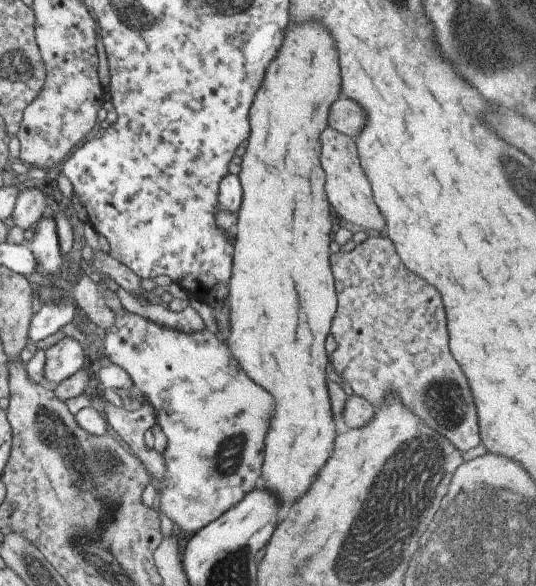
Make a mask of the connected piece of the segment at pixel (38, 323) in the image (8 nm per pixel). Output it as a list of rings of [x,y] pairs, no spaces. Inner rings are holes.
[[[66,294],[62,300],[46,302],[38,313],[30,320],[28,336],[35,343],[52,336],[66,324],[72,322],[74,315],[74,300],[72,295]]]

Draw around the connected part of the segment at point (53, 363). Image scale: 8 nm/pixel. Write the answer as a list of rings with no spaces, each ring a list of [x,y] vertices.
[[[65,336],[45,350],[45,365],[39,377],[61,383],[90,360],[81,343]]]

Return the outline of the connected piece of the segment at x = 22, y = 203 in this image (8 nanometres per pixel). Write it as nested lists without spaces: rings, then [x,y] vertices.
[[[19,185],[19,192],[11,216],[16,227],[28,230],[43,218],[42,214],[51,202],[46,200],[46,194],[40,188],[26,188]]]

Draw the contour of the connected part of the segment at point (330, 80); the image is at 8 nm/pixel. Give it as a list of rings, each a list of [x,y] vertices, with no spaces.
[[[304,24],[304,26],[292,26],[286,30],[284,44],[280,48],[280,56],[276,62],[272,62],[272,68],[268,68],[268,74],[262,82],[264,88],[256,94],[249,110],[250,126],[252,134],[246,144],[246,152],[242,156],[242,170],[240,170],[240,184],[244,192],[244,200],[238,212],[238,222],[236,222],[236,244],[234,244],[234,262],[232,262],[232,276],[228,280],[228,308],[230,308],[230,334],[226,338],[226,344],[232,352],[232,356],[238,360],[240,368],[262,388],[266,388],[274,396],[274,414],[270,422],[270,430],[266,432],[264,438],[264,464],[262,464],[262,488],[278,496],[280,504],[288,504],[298,500],[312,482],[316,480],[320,468],[326,464],[326,460],[332,456],[334,450],[334,438],[336,438],[336,426],[331,409],[331,402],[327,388],[326,366],[328,365],[329,356],[324,349],[324,340],[330,334],[330,322],[336,312],[336,294],[334,292],[334,282],[332,280],[332,270],[330,264],[330,230],[332,230],[332,220],[330,220],[330,204],[324,200],[324,170],[320,166],[320,132],[326,128],[326,116],[330,110],[330,104],[340,96],[340,70],[336,64],[336,50],[332,46],[332,38],[328,36],[326,30],[322,30],[318,24]]]

